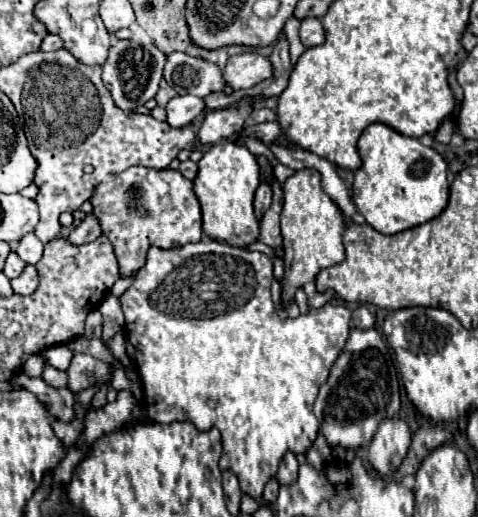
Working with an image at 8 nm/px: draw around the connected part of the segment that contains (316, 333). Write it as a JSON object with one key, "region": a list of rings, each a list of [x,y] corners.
{"region":[[[202,239],[198,243],[186,243],[186,245],[174,247],[174,249],[150,247],[146,265],[138,271],[134,285],[120,297],[122,311],[124,311],[124,317],[126,317],[126,335],[128,335],[128,341],[136,347],[134,359],[138,363],[140,381],[144,383],[144,397],[146,397],[144,411],[146,411],[148,419],[158,421],[158,423],[190,421],[190,423],[196,425],[198,431],[210,431],[212,427],[216,427],[222,433],[224,467],[238,475],[242,491],[246,495],[254,497],[256,501],[262,499],[264,485],[276,475],[278,465],[288,451],[306,453],[312,447],[312,443],[318,435],[318,429],[320,429],[320,423],[312,413],[314,399],[316,399],[320,387],[324,385],[324,381],[328,379],[330,367],[336,361],[336,357],[340,355],[340,351],[342,351],[342,347],[344,347],[344,343],[350,335],[350,309],[346,309],[344,305],[326,303],[320,309],[310,307],[310,311],[306,315],[298,315],[296,319],[280,317],[280,313],[278,313],[278,309],[276,309],[276,305],[272,303],[272,297],[270,297],[272,281],[274,281],[272,259],[268,255],[256,253],[256,251],[244,251],[240,247],[232,247],[232,245],[222,243],[222,241]]]}

